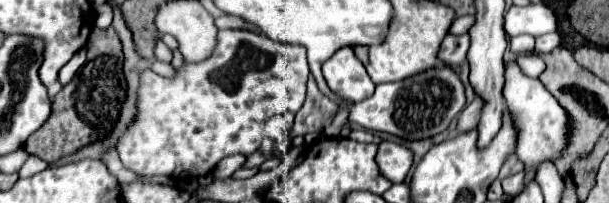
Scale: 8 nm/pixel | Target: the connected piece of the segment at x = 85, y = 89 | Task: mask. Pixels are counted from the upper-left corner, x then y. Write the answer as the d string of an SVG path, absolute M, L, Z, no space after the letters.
M95 27L89 41L87 41L87 61L77 71L73 81L65 85L55 97L49 119L33 133L27 143L25 151L35 157L43 157L47 163L57 163L61 157L77 153L81 147L95 143L103 137L103 133L113 131L115 123L119 121L121 105L127 99L127 83L123 73L123 45L117 37L113 27L99 29Z

